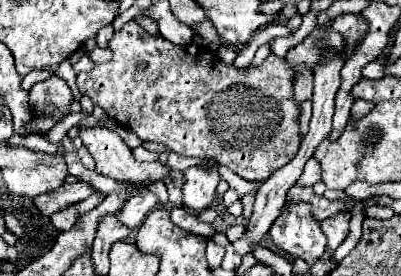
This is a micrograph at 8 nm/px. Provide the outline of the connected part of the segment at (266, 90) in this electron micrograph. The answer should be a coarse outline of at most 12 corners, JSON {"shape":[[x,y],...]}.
{"shape":[[137,20],[77,86],[111,120],[263,182],[297,154],[293,72]]}

